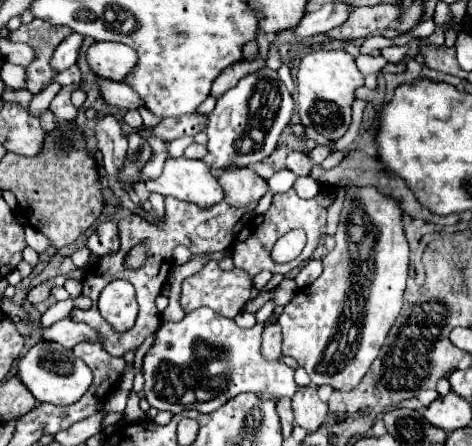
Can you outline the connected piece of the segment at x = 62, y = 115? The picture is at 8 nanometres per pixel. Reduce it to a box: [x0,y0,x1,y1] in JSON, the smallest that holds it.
[50,87,76,119]

